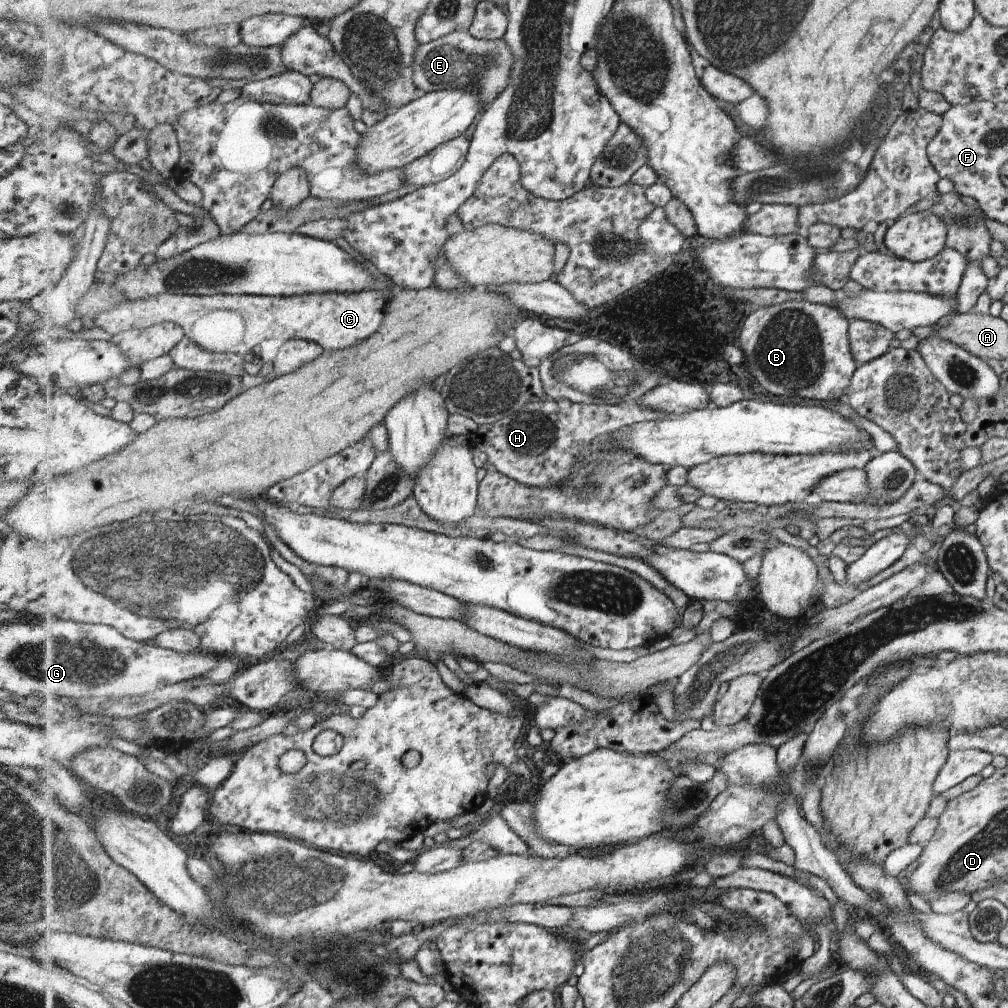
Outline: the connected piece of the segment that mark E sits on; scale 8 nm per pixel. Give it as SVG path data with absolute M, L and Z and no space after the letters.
M455 31L443 38L433 40L433 42L421 43L419 50L415 52L414 82L418 88L425 93L451 89L465 89L476 92L481 96L481 104L493 104L509 86L511 80L511 70L515 64L513 50L504 38L501 40L479 40L470 31Z

